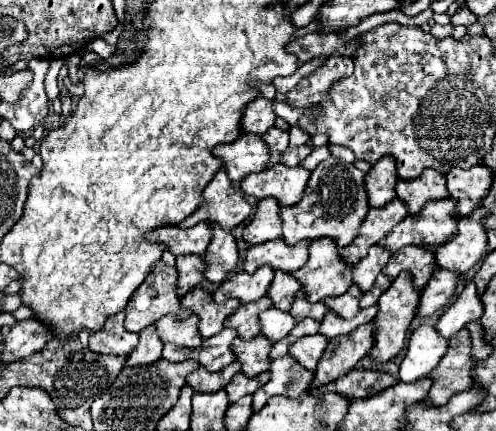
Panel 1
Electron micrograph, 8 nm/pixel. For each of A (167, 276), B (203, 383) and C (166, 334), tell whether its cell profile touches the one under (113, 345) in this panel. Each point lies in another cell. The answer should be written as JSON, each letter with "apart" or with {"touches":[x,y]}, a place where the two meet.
{"A":{"touches":[126,327]},"B":"apart","C":"apart"}

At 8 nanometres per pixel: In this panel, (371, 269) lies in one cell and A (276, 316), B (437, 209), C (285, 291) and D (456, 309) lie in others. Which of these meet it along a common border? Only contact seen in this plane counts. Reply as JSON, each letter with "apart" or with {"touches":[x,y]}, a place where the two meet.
{"A":"apart","B":{"touches":[386,246]},"C":"apart","D":"apart"}

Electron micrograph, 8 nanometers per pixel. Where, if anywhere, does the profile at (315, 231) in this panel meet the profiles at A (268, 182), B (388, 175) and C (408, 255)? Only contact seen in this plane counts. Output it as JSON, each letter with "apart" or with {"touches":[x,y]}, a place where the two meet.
{"A":{"touches":[302,193]},"B":{"touches":[366,190]},"C":"apart"}

